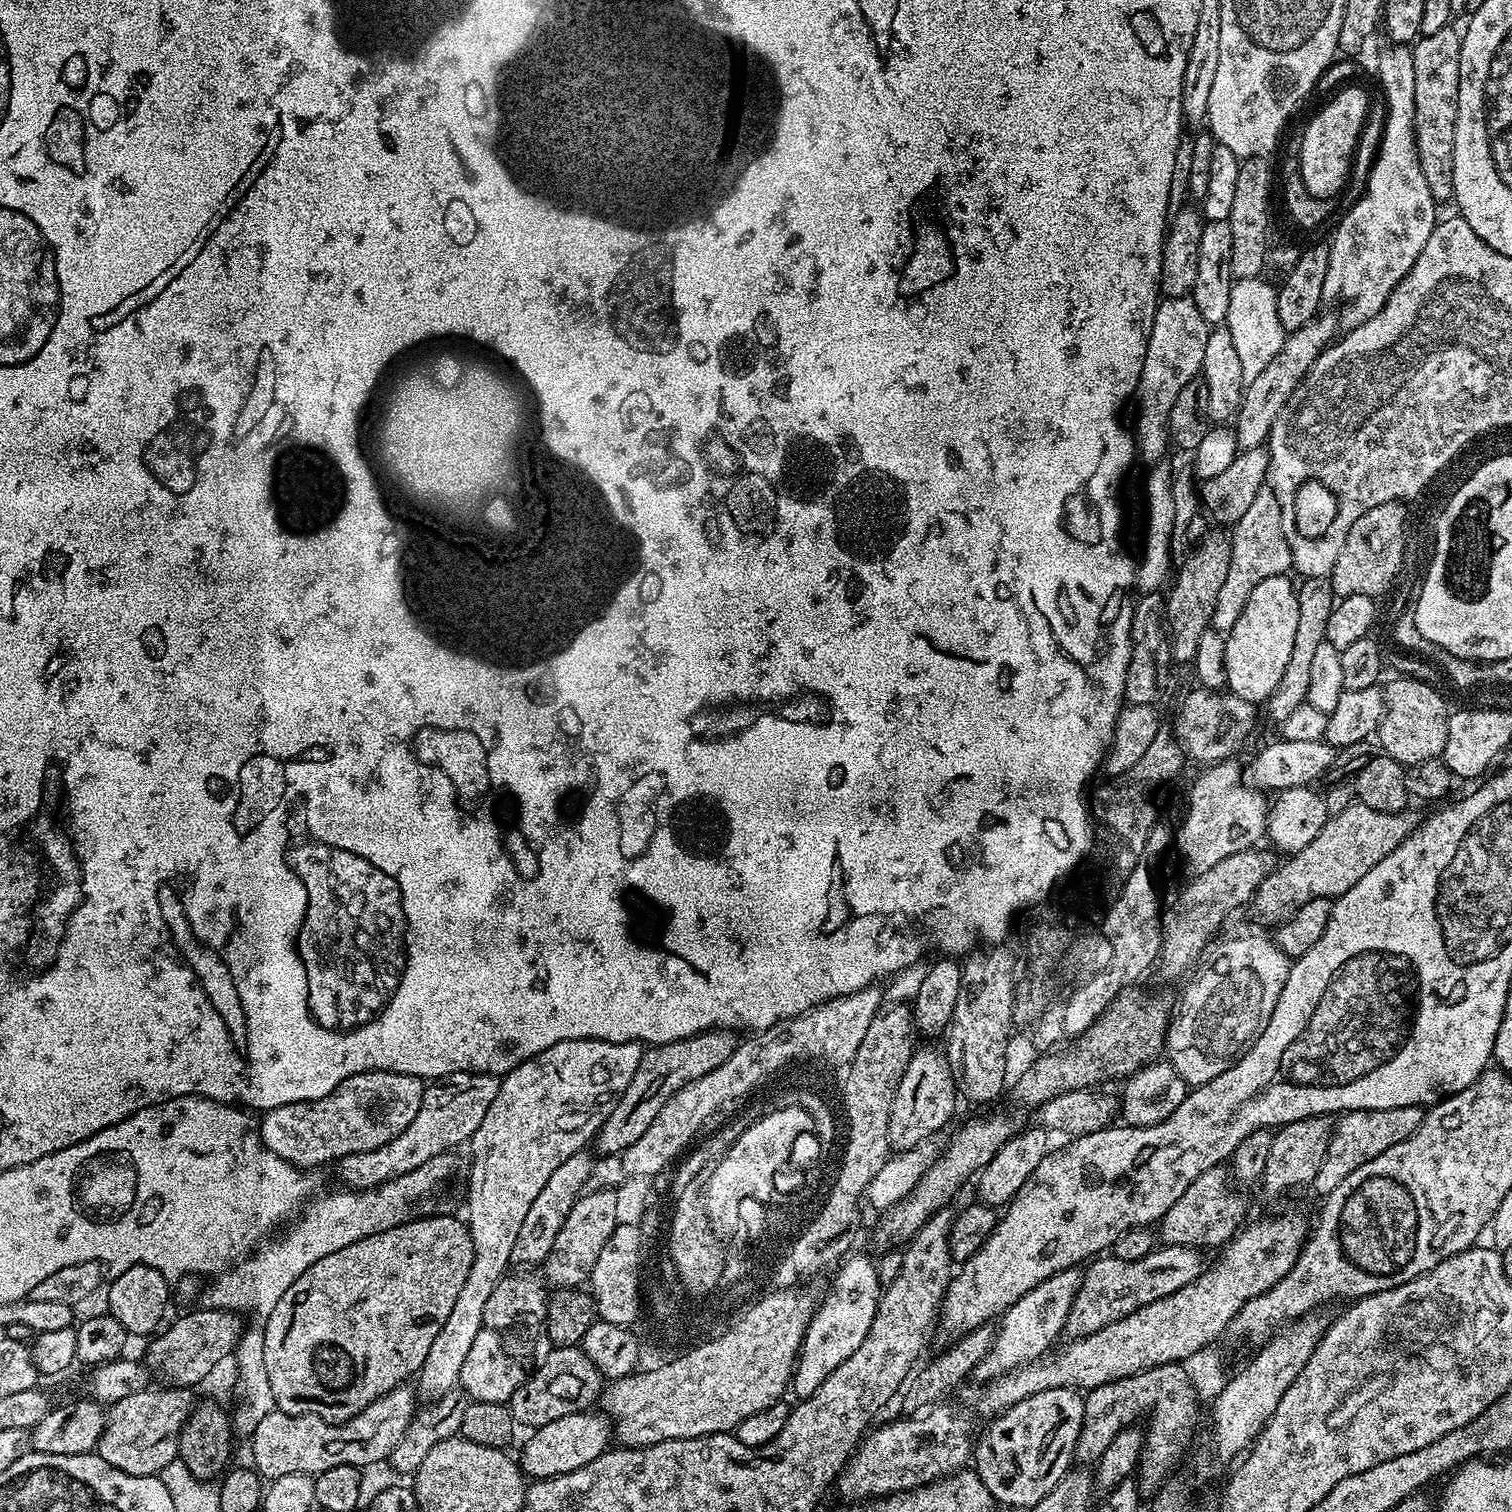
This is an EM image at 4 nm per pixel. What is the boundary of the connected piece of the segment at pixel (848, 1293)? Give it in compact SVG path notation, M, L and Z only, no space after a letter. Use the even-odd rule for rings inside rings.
M849 1255L839 1265L840 1273L832 1284L832 1293L824 1300L824 1305L817 1307L812 1314L812 1321L804 1332L804 1343L800 1345L800 1354L796 1357L796 1366L792 1369L790 1381L791 1395L803 1398L814 1394L858 1346L874 1322L876 1307L882 1295L882 1281L877 1268L877 1261L868 1256Z

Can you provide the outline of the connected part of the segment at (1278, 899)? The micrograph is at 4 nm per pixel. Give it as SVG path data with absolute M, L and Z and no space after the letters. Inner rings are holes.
M1362 803L1346 806L1346 810L1333 812L1328 821L1314 834L1314 838L1301 852L1293 852L1284 865L1269 872L1268 877L1256 889L1254 905L1256 916L1264 924L1279 926L1303 913L1313 900L1328 900L1346 894L1386 854L1390 854L1418 826L1412 810L1383 812Z

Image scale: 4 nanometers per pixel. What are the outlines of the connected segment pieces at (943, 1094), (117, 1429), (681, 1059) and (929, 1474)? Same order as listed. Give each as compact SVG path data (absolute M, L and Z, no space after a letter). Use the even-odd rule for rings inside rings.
M917 1047L912 1053L910 1062L904 1073L900 1075L898 1090L894 1094L894 1102L890 1110L890 1134L888 1139L891 1147L897 1153L910 1150L920 1143L935 1137L935 1132L940 1132L952 1120L956 1112L956 1092L958 1096L958 1076L954 1071L954 1064L947 1055L943 1056L936 1048Z
M156 1386L130 1398L122 1398L107 1409L104 1429L95 1451L110 1466L135 1476L154 1476L163 1473L177 1463L179 1436L183 1424L187 1422L194 1409L192 1388L175 1386Z
M713 1030L711 1032L699 1032L696 1036L675 1040L669 1044L653 1044L645 1047L642 1054L642 1062L638 1062L638 1070L634 1078L630 1078L630 1086L616 1099L616 1104L610 1110L606 1122L602 1122L600 1129L596 1131L594 1137L595 1151L601 1152L604 1156L619 1157L621 1152L625 1152L646 1130L650 1127L650 1122L658 1118L658 1110L670 1102L670 1098L682 1086L702 1078L702 1074L710 1074L730 1054L734 1054L738 1040L731 1031Z
M941 1402L917 1415L915 1418L899 1418L884 1424L881 1428L873 1427L860 1441L848 1467L838 1477L838 1489L852 1502L867 1502L881 1496L892 1496L896 1492L911 1492L913 1488L922 1488L934 1480L950 1476L961 1471L964 1463L974 1456L974 1436L968 1420L948 1402Z

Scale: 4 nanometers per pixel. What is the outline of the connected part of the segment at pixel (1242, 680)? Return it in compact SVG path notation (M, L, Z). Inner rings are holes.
M1284 574L1263 575L1261 581L1258 582L1258 586L1254 586L1254 590L1250 590L1250 598L1246 598L1242 614L1238 614L1238 622L1234 622L1232 629L1226 633L1226 639L1224 641L1224 665L1226 666L1226 678L1228 679L1226 685L1227 691L1233 692L1238 698L1249 700L1253 706L1259 705L1259 700L1260 703L1267 701L1268 697L1274 694L1278 682L1282 682L1282 674L1286 670L1286 665L1290 662L1290 654L1294 654L1294 634L1298 634L1299 598L1297 596L1297 585L1292 585L1291 582L1287 580L1288 578L1289 577Z

